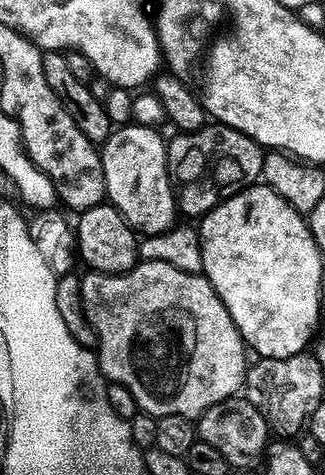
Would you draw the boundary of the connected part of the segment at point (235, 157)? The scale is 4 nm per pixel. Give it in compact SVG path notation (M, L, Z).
M208 122L195 132L179 132L172 140L166 141L167 145L167 172L171 176L171 186L175 190L175 202L180 213L187 216L201 218L215 208L222 200L228 200L242 188L249 188L253 183L251 177L251 148L253 141L241 130L233 130L229 126L218 122Z

